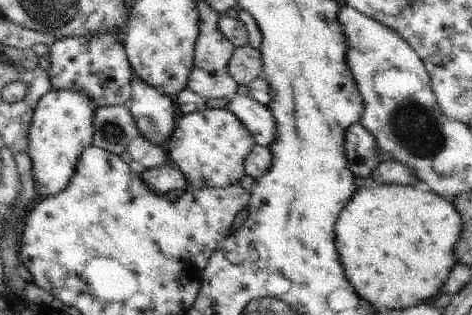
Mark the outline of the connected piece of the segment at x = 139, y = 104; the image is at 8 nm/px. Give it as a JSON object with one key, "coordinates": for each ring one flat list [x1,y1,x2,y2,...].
{"coordinates":[[134,74,132,97,127,105,140,134,149,142,165,147,176,127,176,105,172,98,160,95]]}

